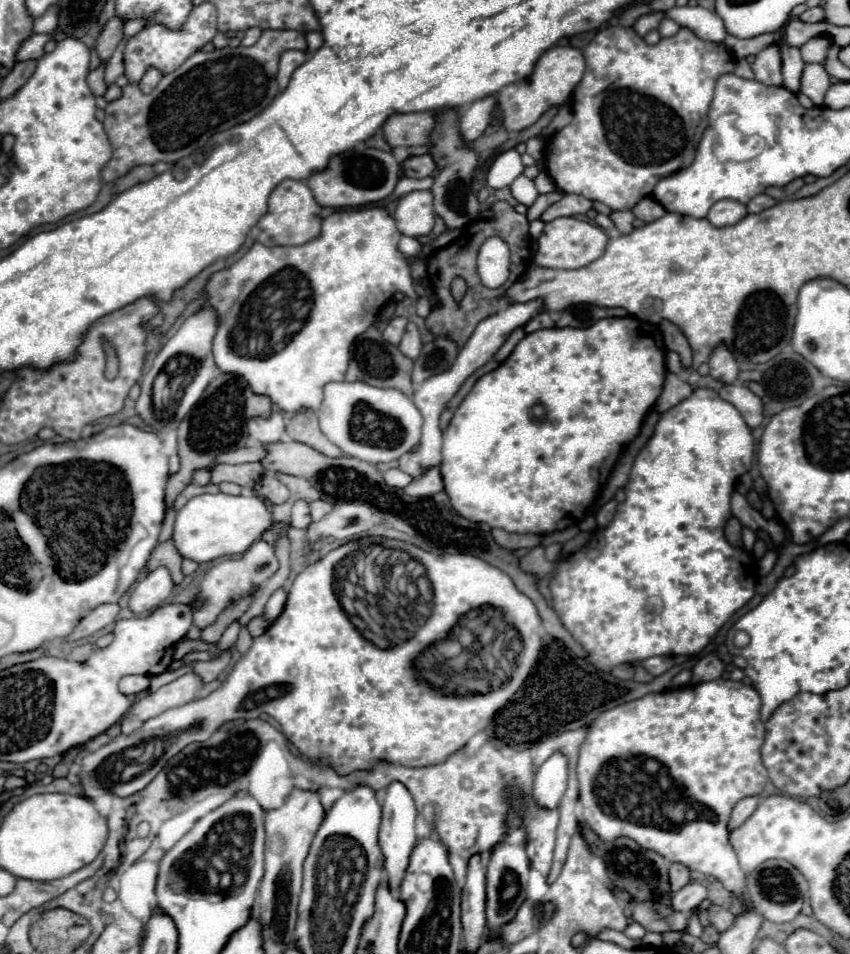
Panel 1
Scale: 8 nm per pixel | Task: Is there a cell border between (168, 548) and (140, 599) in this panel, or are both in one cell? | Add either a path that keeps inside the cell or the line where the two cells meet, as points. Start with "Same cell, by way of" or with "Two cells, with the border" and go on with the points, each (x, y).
Two cells, with the border (147, 572), (154, 571), (155, 569), (157, 569), (157, 567), (166, 567), (170, 571), (173, 581)

